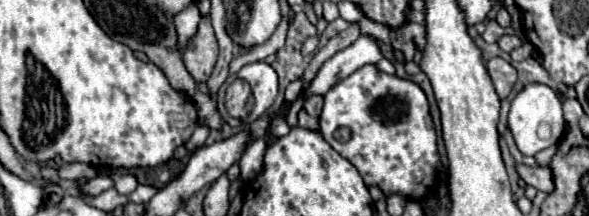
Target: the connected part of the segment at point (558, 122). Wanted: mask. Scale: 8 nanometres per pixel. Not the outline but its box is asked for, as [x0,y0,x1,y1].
[508,85,564,155]

